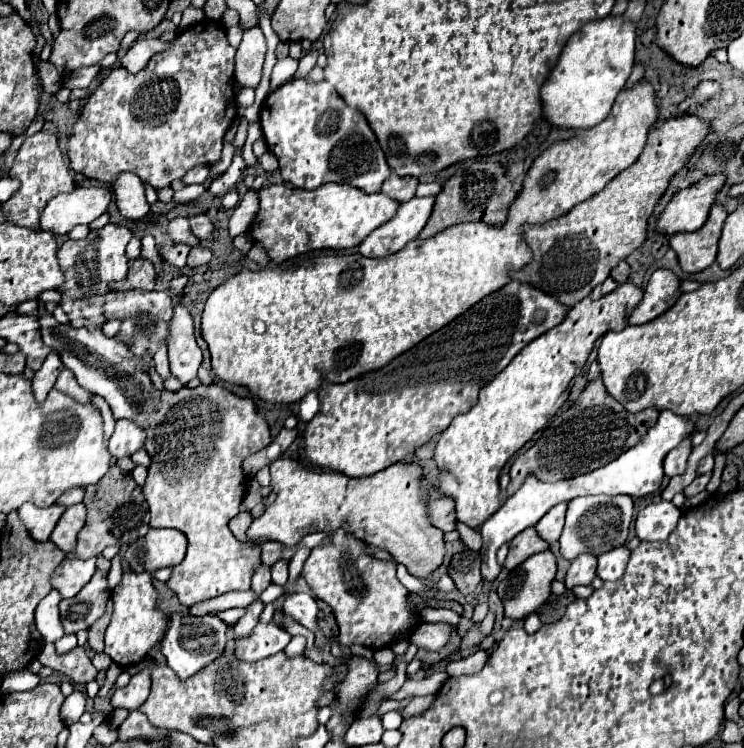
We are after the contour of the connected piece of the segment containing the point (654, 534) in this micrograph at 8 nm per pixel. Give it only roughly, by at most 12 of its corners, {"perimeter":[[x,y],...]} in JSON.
{"perimeter":[[660,501],[636,517],[640,541],[666,541],[680,509]]}

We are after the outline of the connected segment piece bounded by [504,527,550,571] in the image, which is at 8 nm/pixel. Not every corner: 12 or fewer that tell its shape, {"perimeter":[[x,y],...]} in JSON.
{"perimeter":[[530,527],[510,541],[504,567],[512,571],[550,545]]}

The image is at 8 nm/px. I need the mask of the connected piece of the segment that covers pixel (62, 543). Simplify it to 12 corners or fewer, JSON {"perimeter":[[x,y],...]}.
{"perimeter":[[84,503],[64,511],[50,539],[66,555],[86,523]]}

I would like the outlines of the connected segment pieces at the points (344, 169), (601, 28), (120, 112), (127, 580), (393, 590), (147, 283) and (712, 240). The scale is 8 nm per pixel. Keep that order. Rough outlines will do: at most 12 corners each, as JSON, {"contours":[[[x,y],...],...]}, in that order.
{"contours":[[[326,81],[260,109],[282,179],[378,193],[392,173],[366,117]],[[582,25],[540,89],[562,129],[604,121],[634,65],[636,27]],[[222,21],[114,67],[68,133],[76,173],[158,191],[236,119]],[[126,571],[112,589],[104,653],[142,661],[166,631],[152,573]],[[342,529],[302,577],[340,643],[376,651],[416,625],[396,565]],[[148,259],[130,261],[126,281],[114,289],[154,291],[156,269]],[[714,205],[704,227],[676,233],[670,247],[682,271],[716,261],[726,209]]]}

